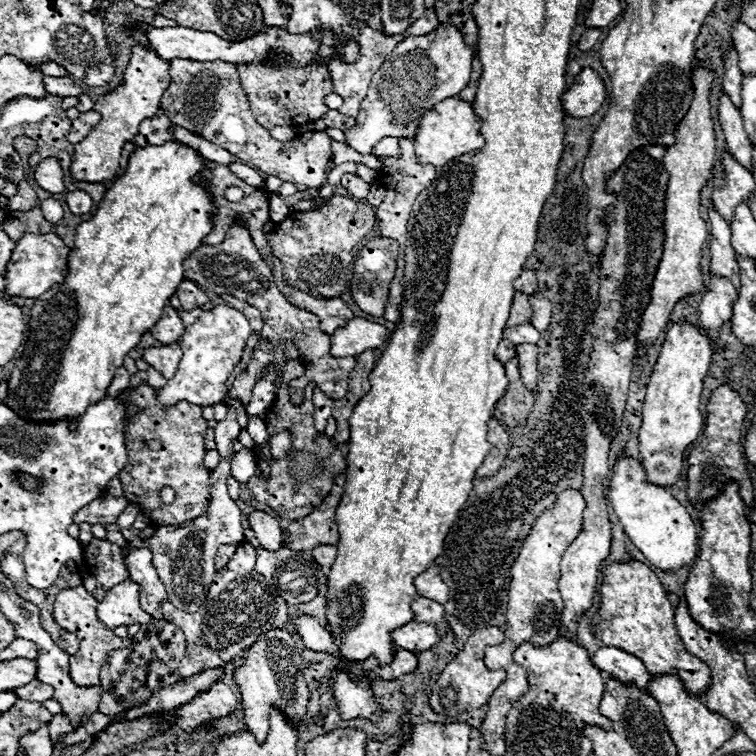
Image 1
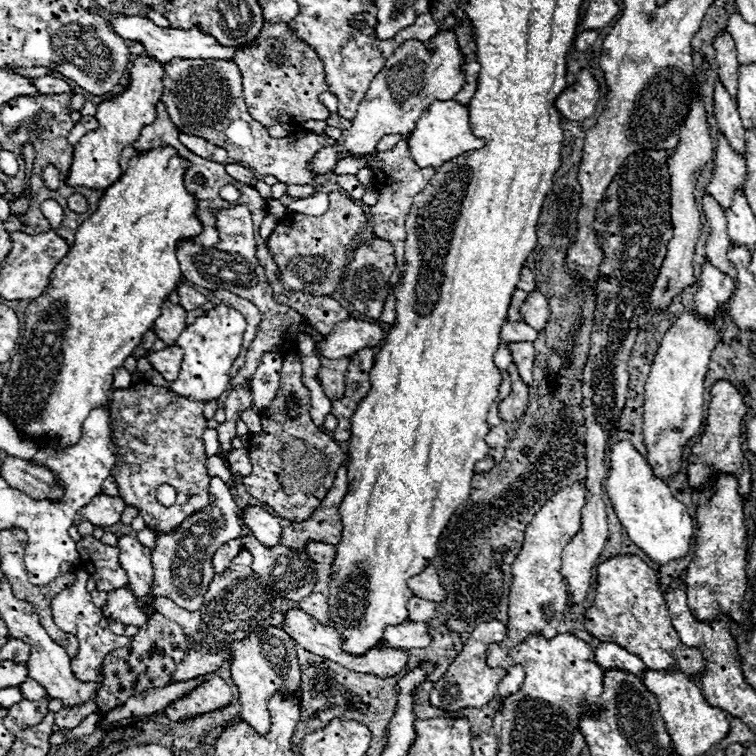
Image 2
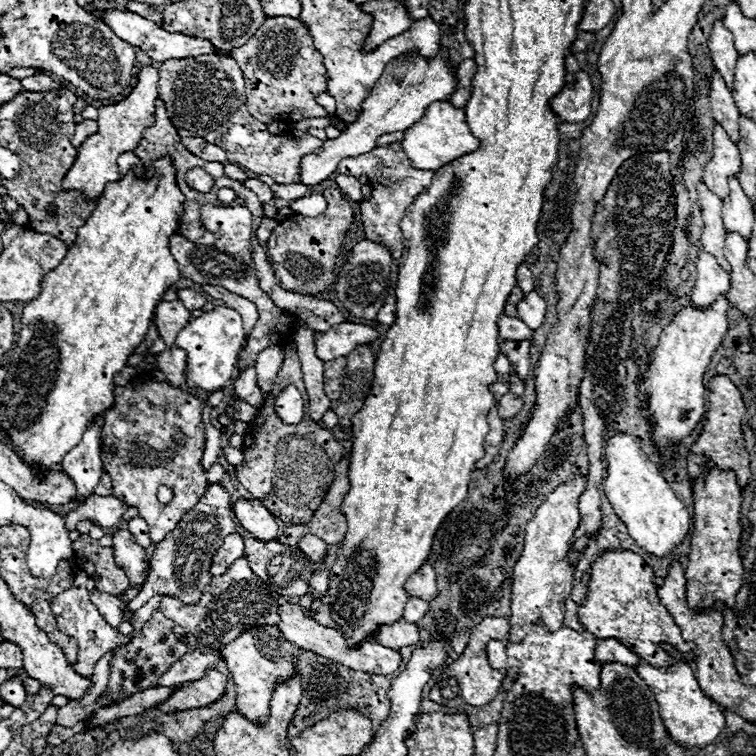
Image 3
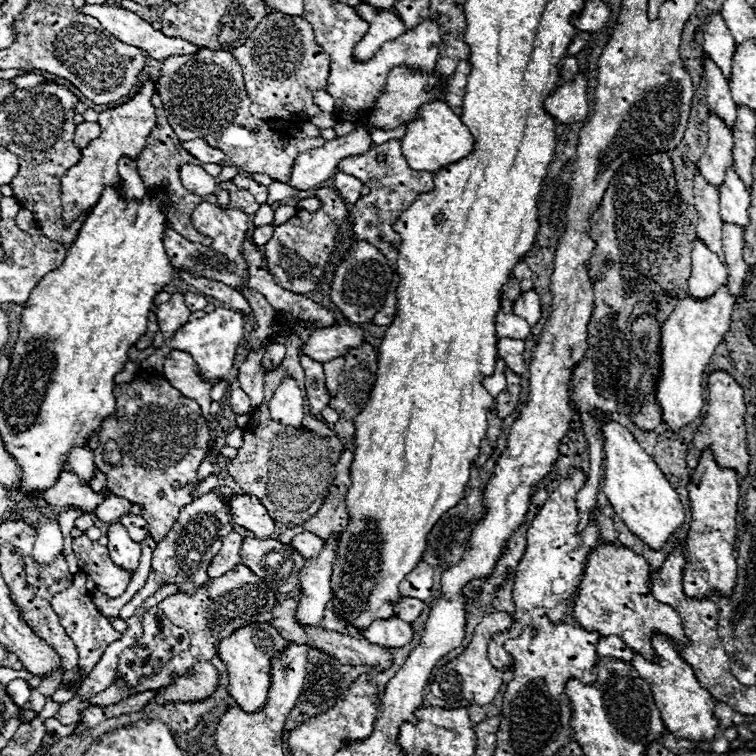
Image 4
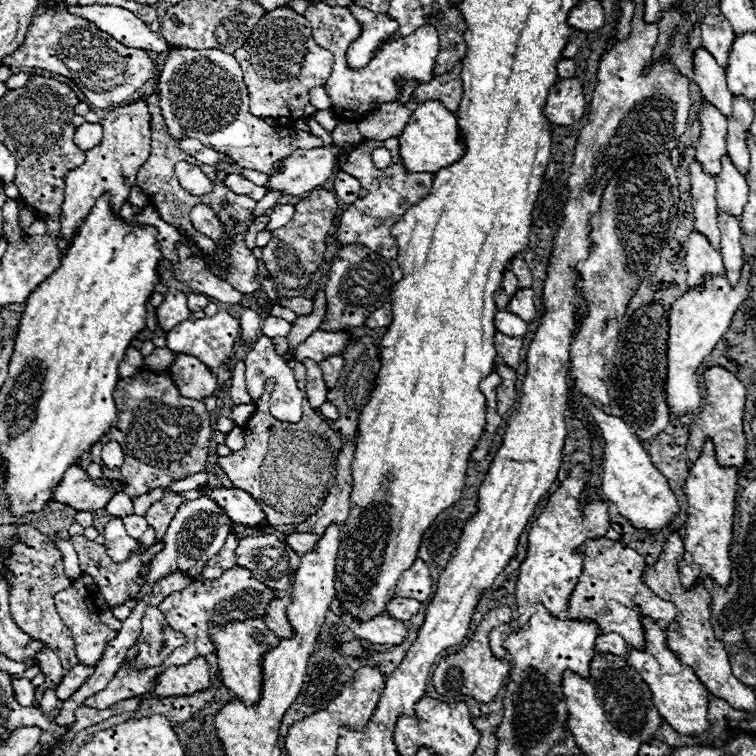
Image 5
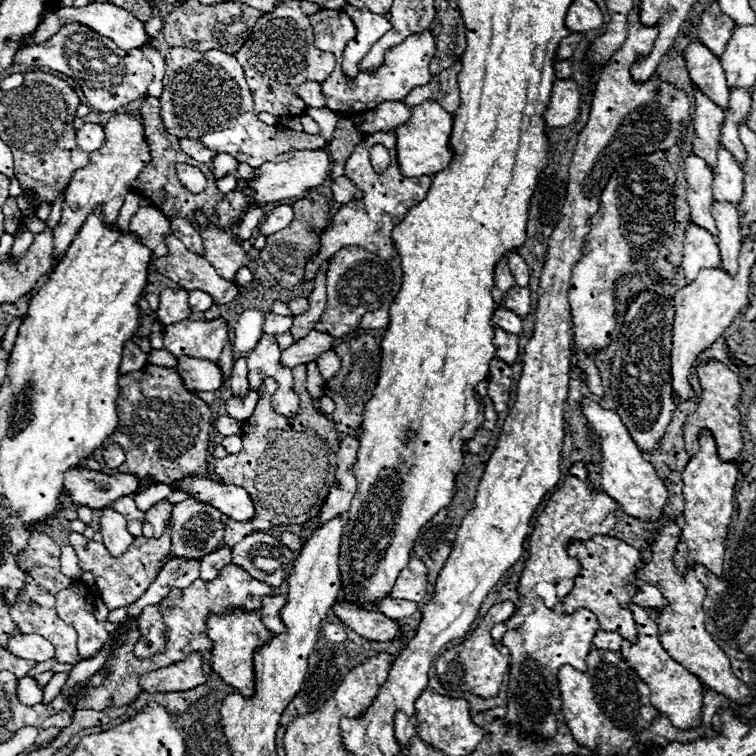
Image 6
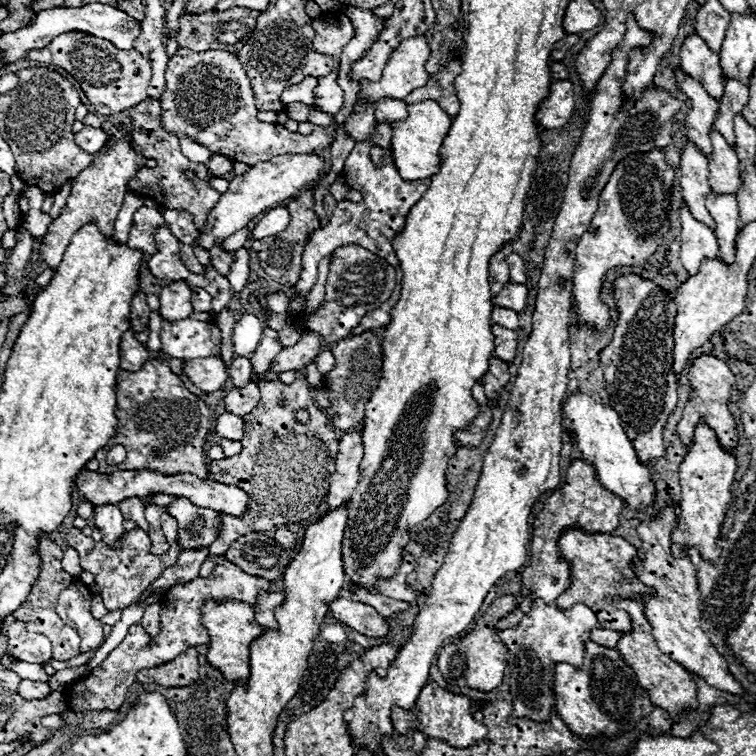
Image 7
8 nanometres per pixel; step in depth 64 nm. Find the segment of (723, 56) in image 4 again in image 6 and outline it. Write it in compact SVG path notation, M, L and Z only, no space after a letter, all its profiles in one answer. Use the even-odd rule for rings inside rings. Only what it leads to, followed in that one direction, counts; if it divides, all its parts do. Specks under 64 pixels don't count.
M710 4L702 16L700 16L700 24L698 24L698 40L708 46L708 50L714 56L722 56L730 36L732 36L732 28L734 22L718 8L718 4Z

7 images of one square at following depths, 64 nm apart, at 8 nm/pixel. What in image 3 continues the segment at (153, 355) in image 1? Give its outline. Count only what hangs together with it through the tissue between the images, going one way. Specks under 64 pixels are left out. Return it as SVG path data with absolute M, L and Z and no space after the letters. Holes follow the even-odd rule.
M168 348L156 356L158 370L164 372L168 384L184 388L184 368L186 368L186 352L182 348Z

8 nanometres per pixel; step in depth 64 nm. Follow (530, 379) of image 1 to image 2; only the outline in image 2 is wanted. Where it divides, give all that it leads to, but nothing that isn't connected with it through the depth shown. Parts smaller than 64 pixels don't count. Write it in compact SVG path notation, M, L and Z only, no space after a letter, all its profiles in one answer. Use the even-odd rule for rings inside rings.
M516 342L516 344L508 344L510 350L512 350L512 358L514 358L514 364L518 368L518 374L520 378L530 386L532 380L534 380L534 346L532 342Z

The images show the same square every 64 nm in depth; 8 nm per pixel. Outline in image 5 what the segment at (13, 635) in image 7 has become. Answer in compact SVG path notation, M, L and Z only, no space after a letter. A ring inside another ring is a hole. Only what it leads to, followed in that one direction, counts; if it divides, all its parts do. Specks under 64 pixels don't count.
M46 646L46 650L42 650L42 652L38 654L38 660L40 660L40 666L42 666L42 672L44 672L46 680L44 680L42 686L36 688L36 704L34 704L34 706L40 706L42 694L44 694L48 688L54 688L54 686L62 680L62 676L66 674L66 670L60 666L58 656L56 656L48 646Z

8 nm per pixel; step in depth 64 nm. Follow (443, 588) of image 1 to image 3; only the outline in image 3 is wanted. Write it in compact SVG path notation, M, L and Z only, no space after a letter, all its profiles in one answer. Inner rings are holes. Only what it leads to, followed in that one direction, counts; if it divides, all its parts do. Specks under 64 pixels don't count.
M424 564L424 566L420 568L420 572L416 572L414 576L410 576L410 578L406 580L404 588L406 588L406 592L408 592L410 596L416 596L416 598L420 598L420 600L426 600L426 602L434 600L434 598L438 596L436 572L434 572L434 568L432 568L430 564Z

